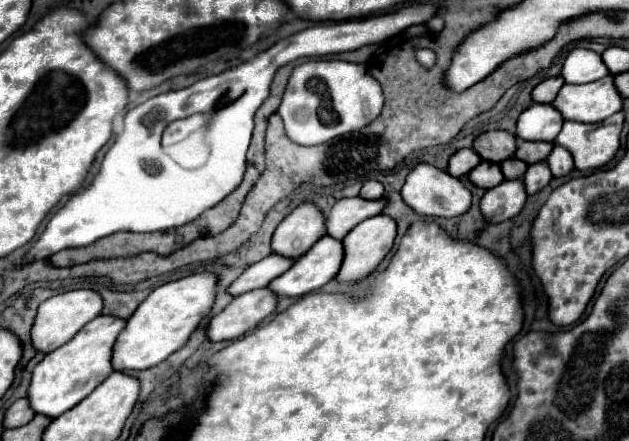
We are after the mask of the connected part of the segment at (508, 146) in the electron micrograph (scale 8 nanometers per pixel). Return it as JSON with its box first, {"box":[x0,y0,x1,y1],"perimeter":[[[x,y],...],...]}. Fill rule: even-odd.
{"box":[473,131,515,163],"perimeter":[[[487,131],[473,141],[475,153],[489,163],[501,163],[515,153],[515,135],[507,131]]]}

